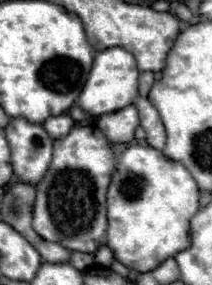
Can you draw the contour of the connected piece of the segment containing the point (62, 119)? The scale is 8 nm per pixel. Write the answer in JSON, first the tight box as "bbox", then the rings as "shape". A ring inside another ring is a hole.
{"bbox":[42,115,74,139],"shape":[[[56,115],[56,117],[48,117],[42,127],[46,129],[46,133],[52,137],[52,139],[58,139],[58,137],[64,137],[72,127],[74,127],[74,121],[70,115]]]}

